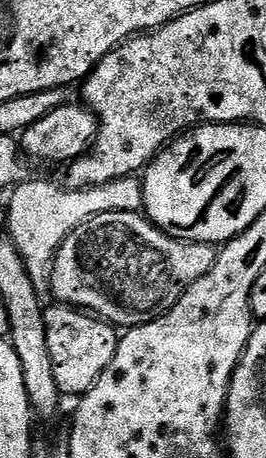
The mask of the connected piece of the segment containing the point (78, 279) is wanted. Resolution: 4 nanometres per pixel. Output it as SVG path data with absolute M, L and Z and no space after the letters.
M114 212L92 216L69 238L55 255L55 264L51 267L51 283L49 291L56 296L58 303L70 306L92 316L98 316L109 324L120 329L136 328L142 324L161 318L197 282L197 278L205 278L215 265L217 252L210 244L188 244L173 238L168 232L162 232L157 225L151 223L146 215L138 212Z

